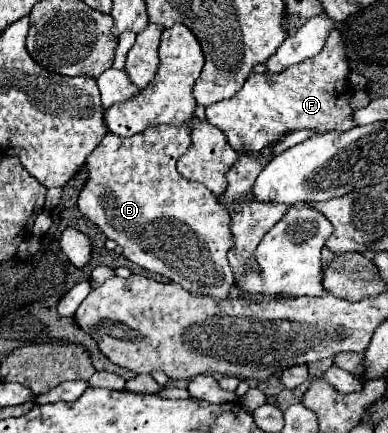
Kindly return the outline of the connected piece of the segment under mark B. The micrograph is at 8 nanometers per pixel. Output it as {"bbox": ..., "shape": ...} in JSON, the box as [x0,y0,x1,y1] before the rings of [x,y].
{"bbox":[79,125,235,301],"shape":[[[157,125],[129,139],[107,133],[87,157],[85,165],[89,169],[89,179],[79,193],[79,211],[83,217],[93,221],[107,235],[107,239],[113,239],[131,263],[147,271],[161,273],[193,295],[205,295],[213,297],[215,301],[223,301],[231,295],[235,285],[235,277],[227,261],[227,253],[233,247],[233,233],[229,229],[231,217],[217,197],[205,189],[205,185],[189,181],[177,173],[175,163],[189,149],[189,143],[191,131],[185,125]]]}

